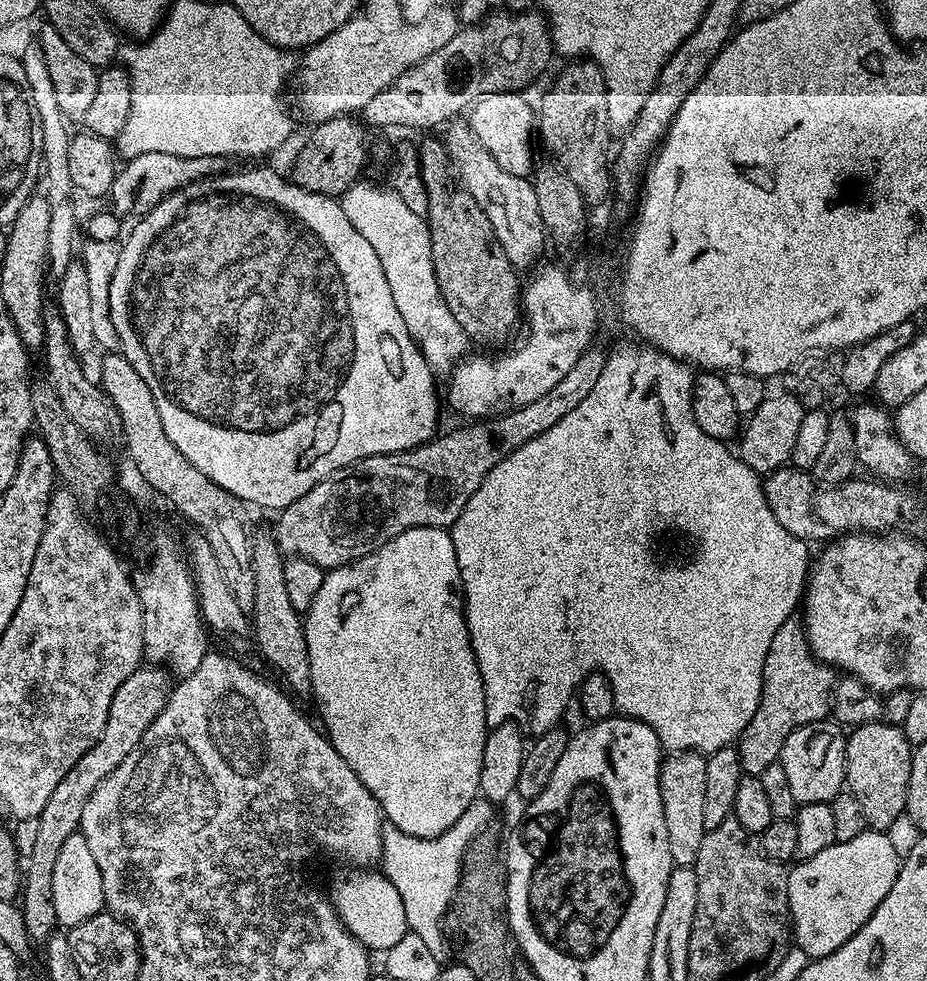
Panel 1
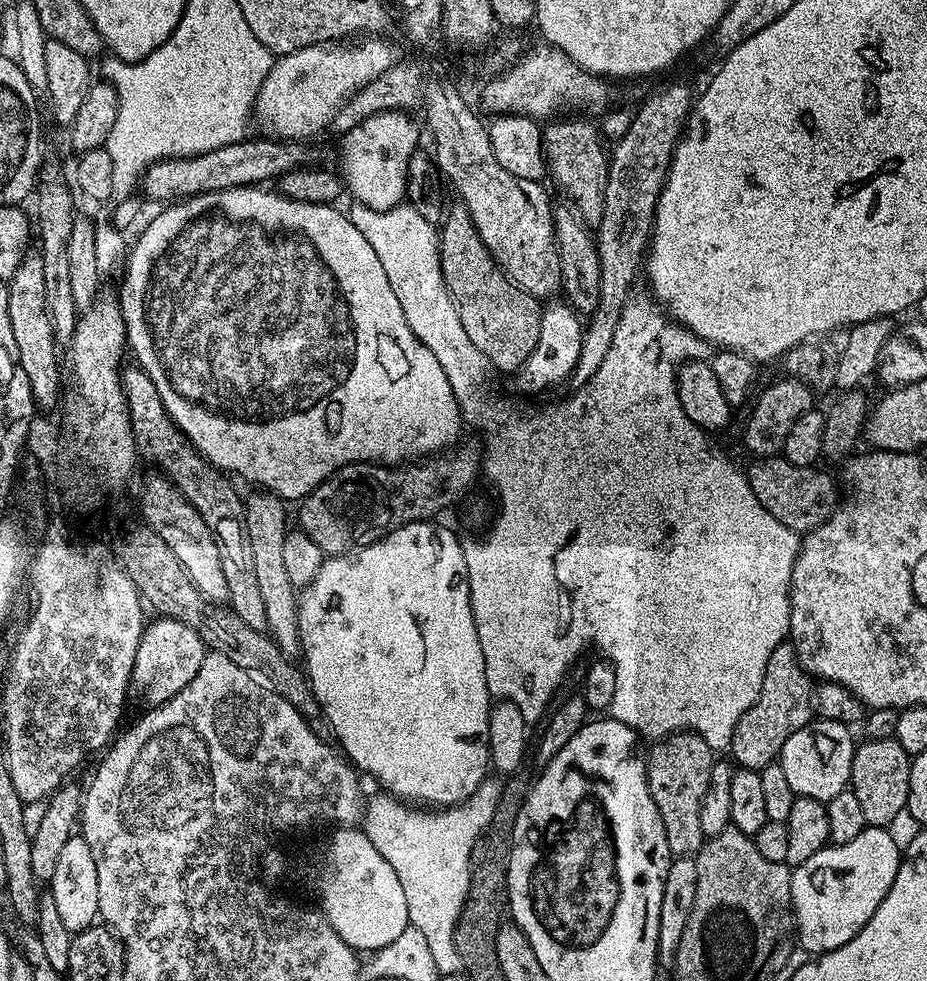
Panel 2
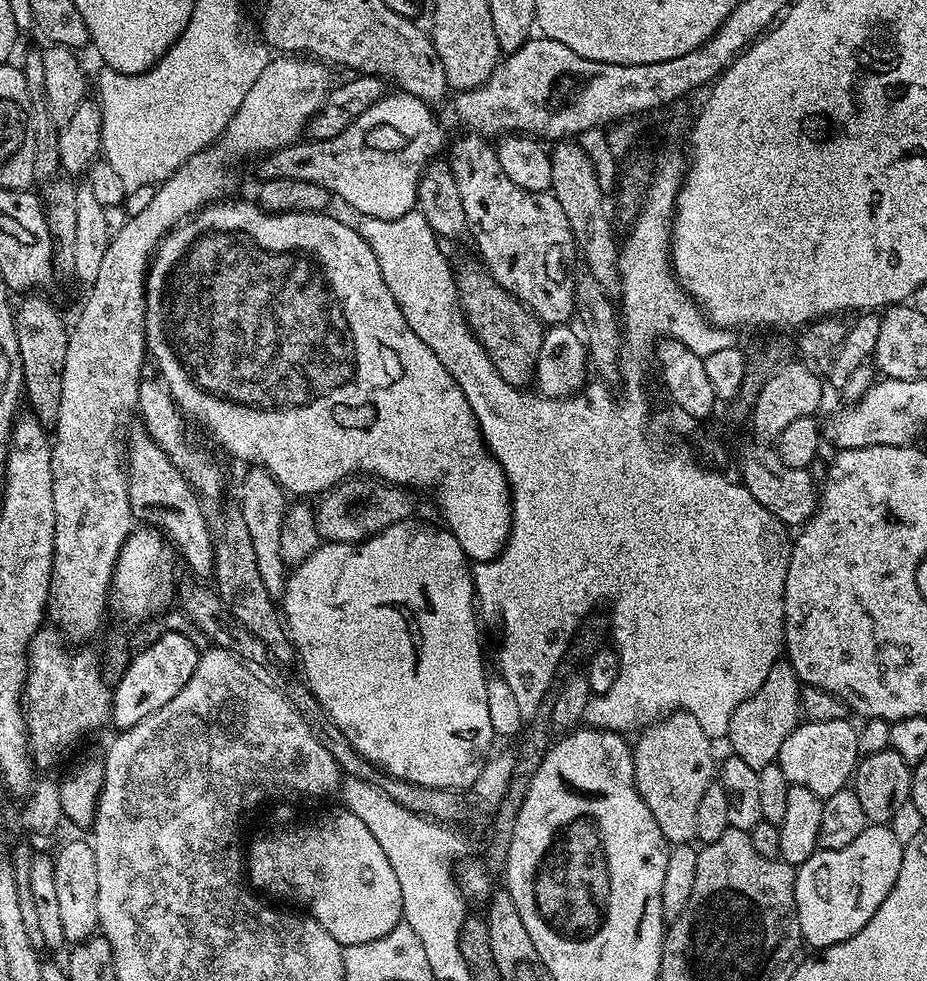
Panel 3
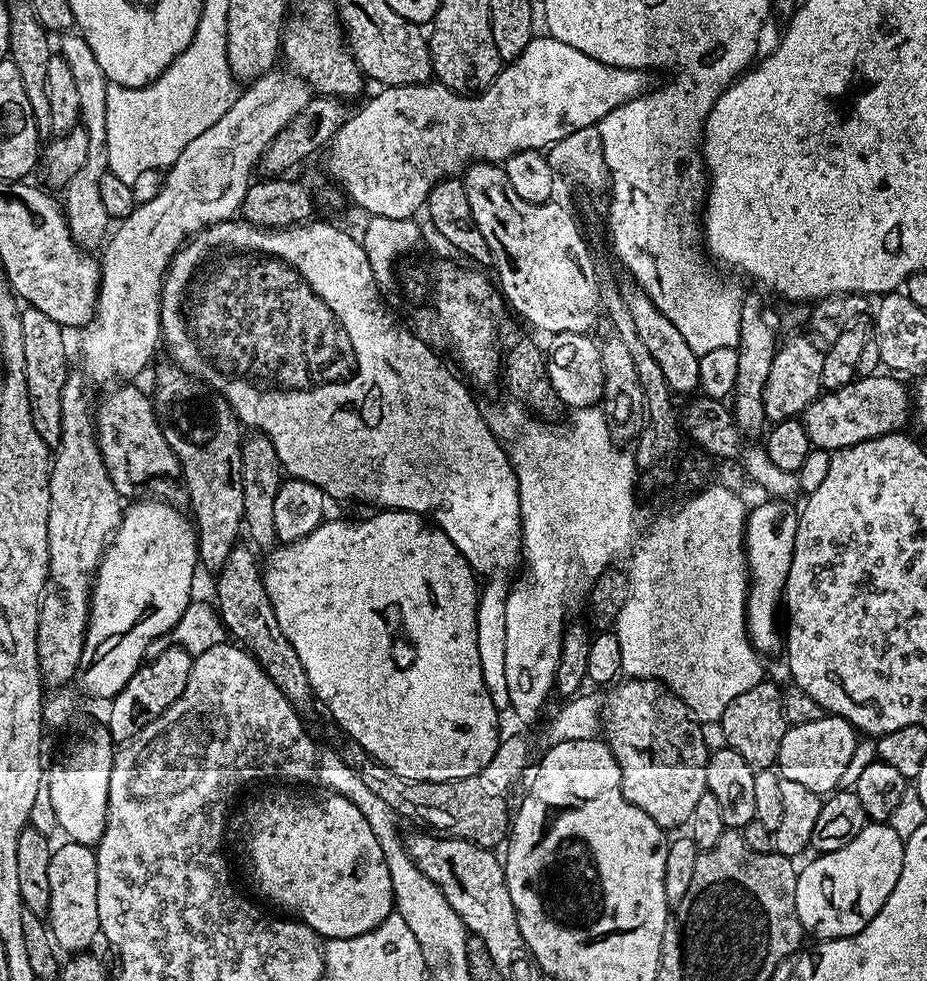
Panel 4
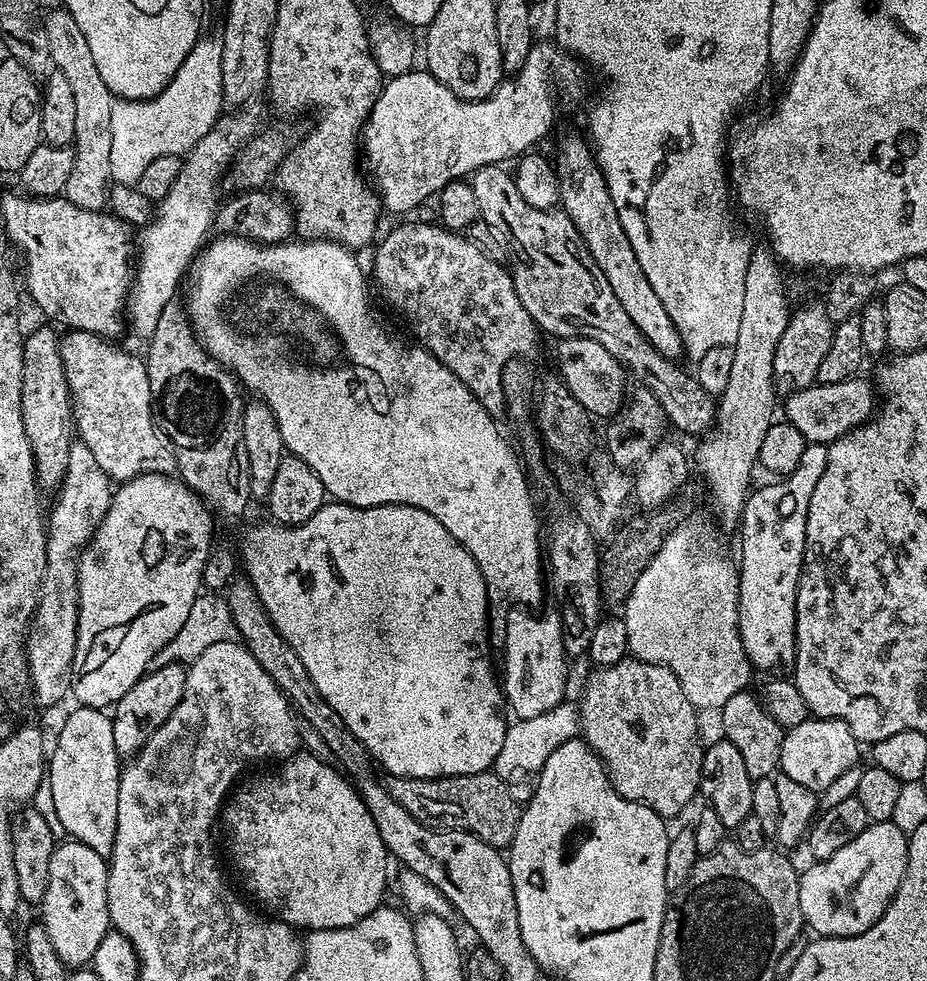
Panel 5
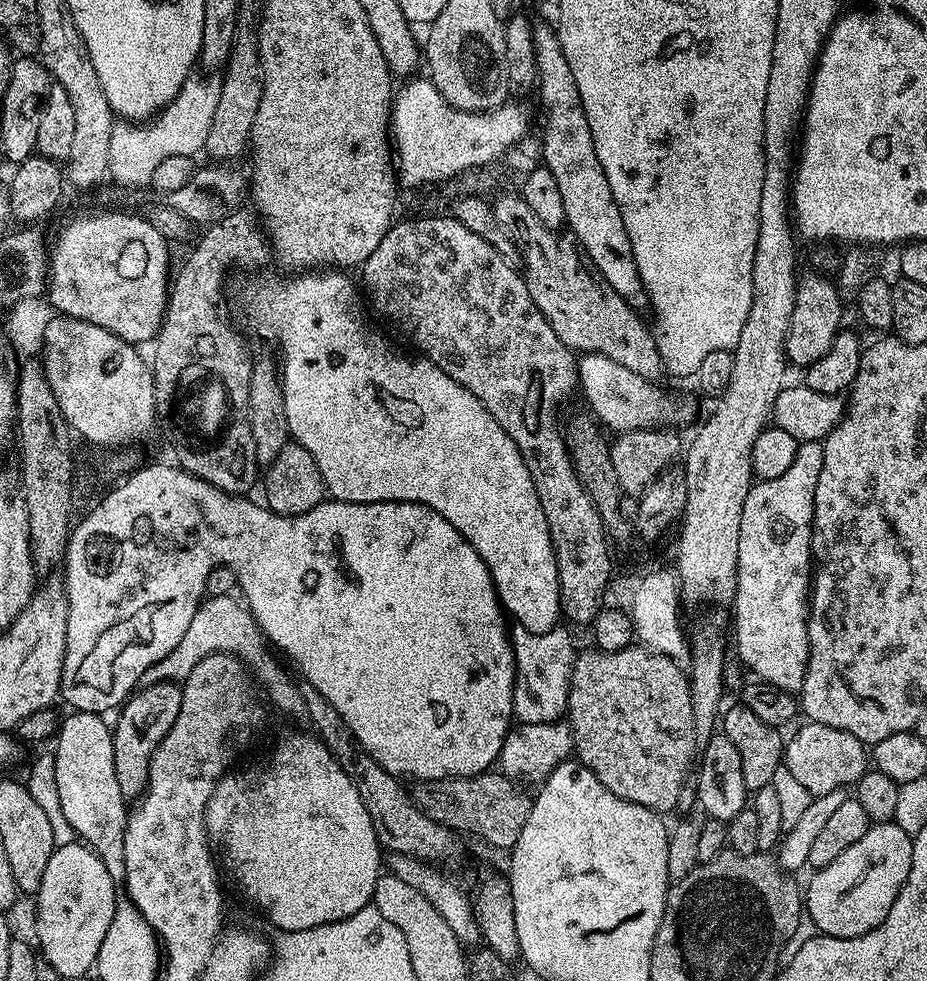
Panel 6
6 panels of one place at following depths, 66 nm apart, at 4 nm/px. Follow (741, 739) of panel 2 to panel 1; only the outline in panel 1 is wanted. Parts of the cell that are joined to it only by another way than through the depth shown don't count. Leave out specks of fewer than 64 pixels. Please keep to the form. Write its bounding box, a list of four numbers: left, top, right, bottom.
[738,618,837,776]

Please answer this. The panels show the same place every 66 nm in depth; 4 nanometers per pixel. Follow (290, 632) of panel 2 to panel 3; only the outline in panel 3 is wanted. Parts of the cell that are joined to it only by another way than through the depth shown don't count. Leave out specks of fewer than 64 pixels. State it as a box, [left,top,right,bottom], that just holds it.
[238,466,286,598]

